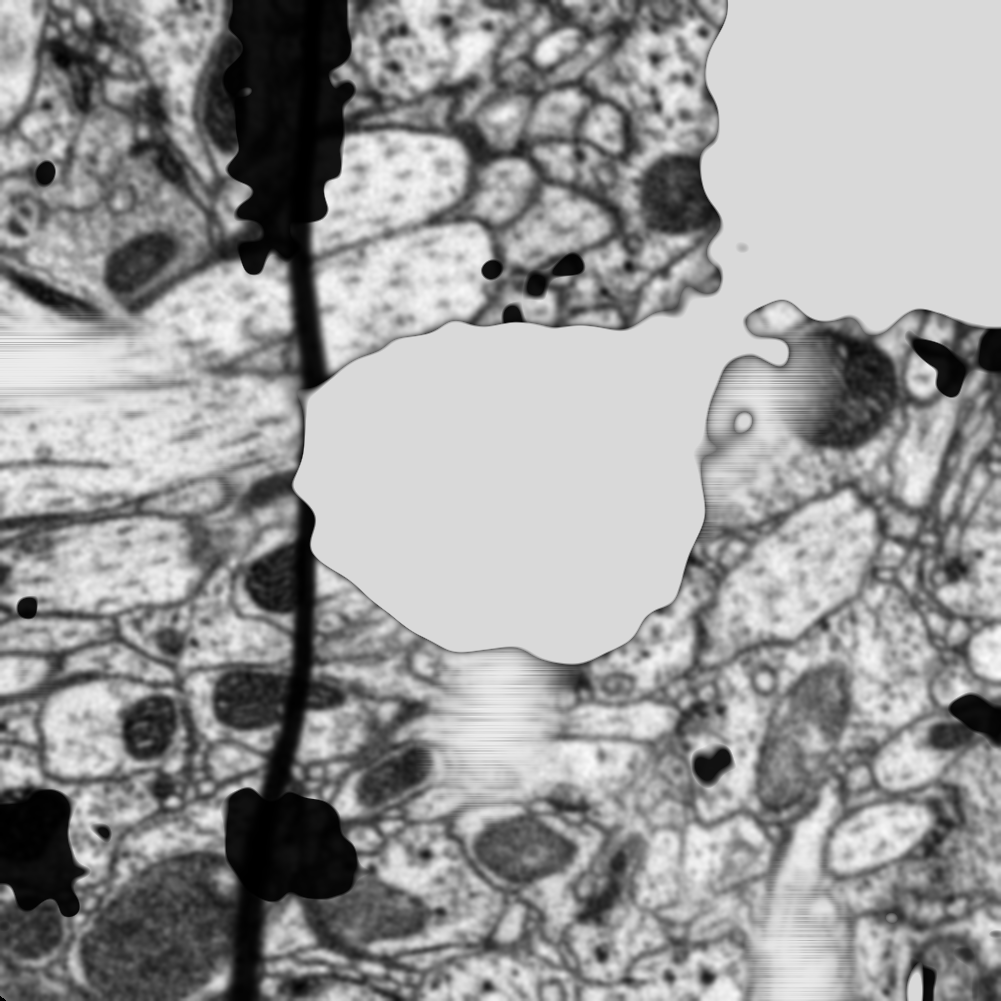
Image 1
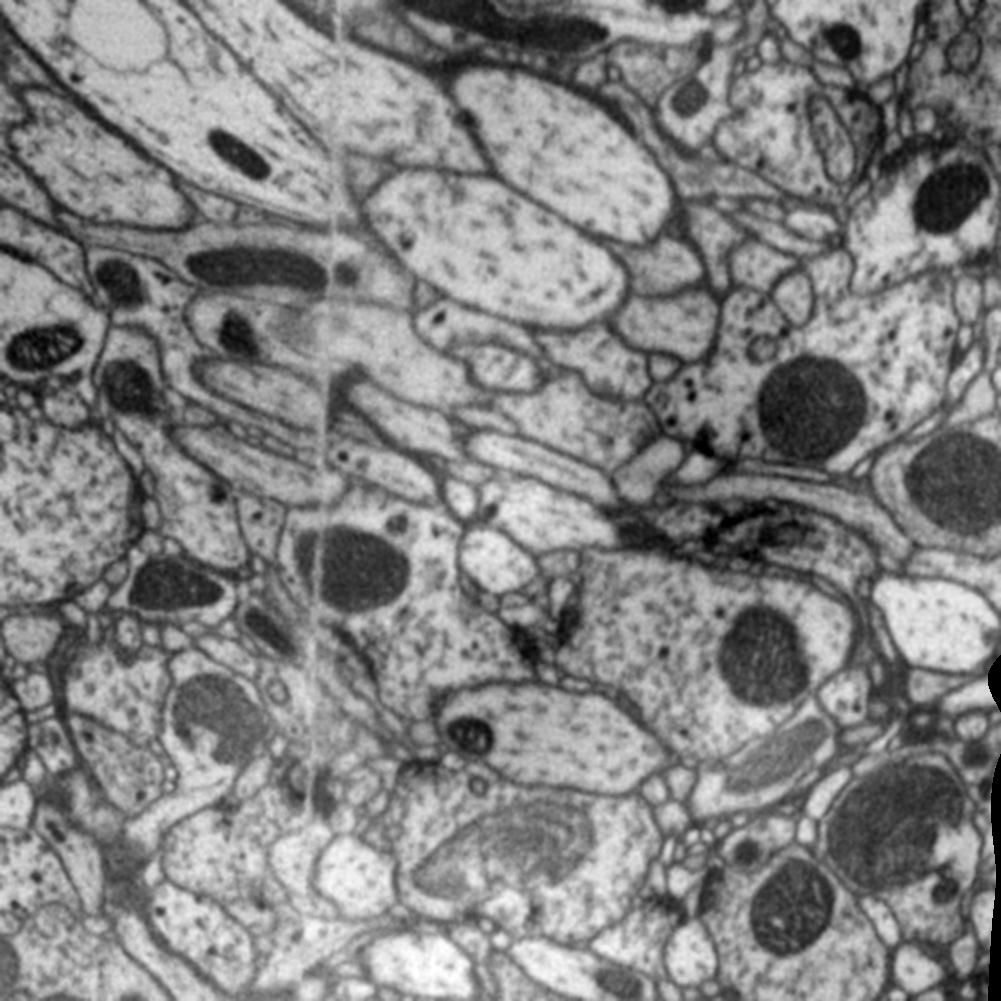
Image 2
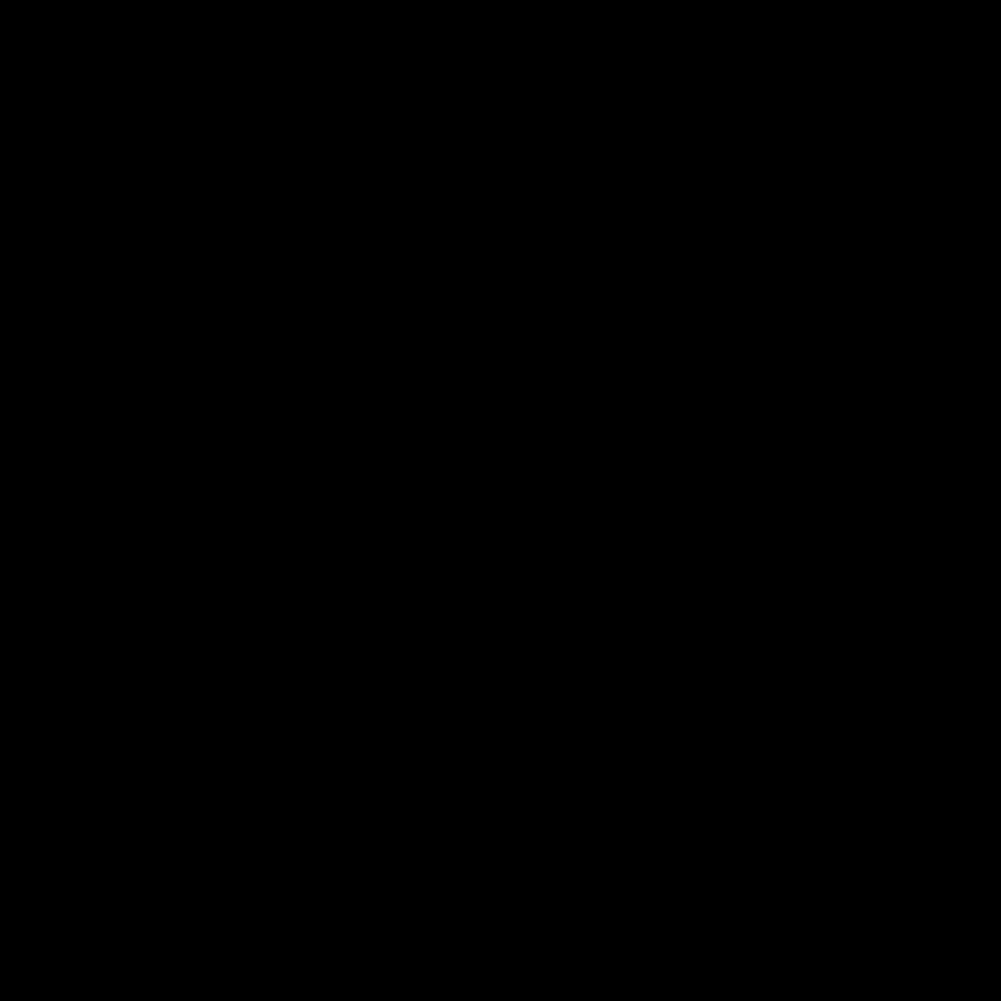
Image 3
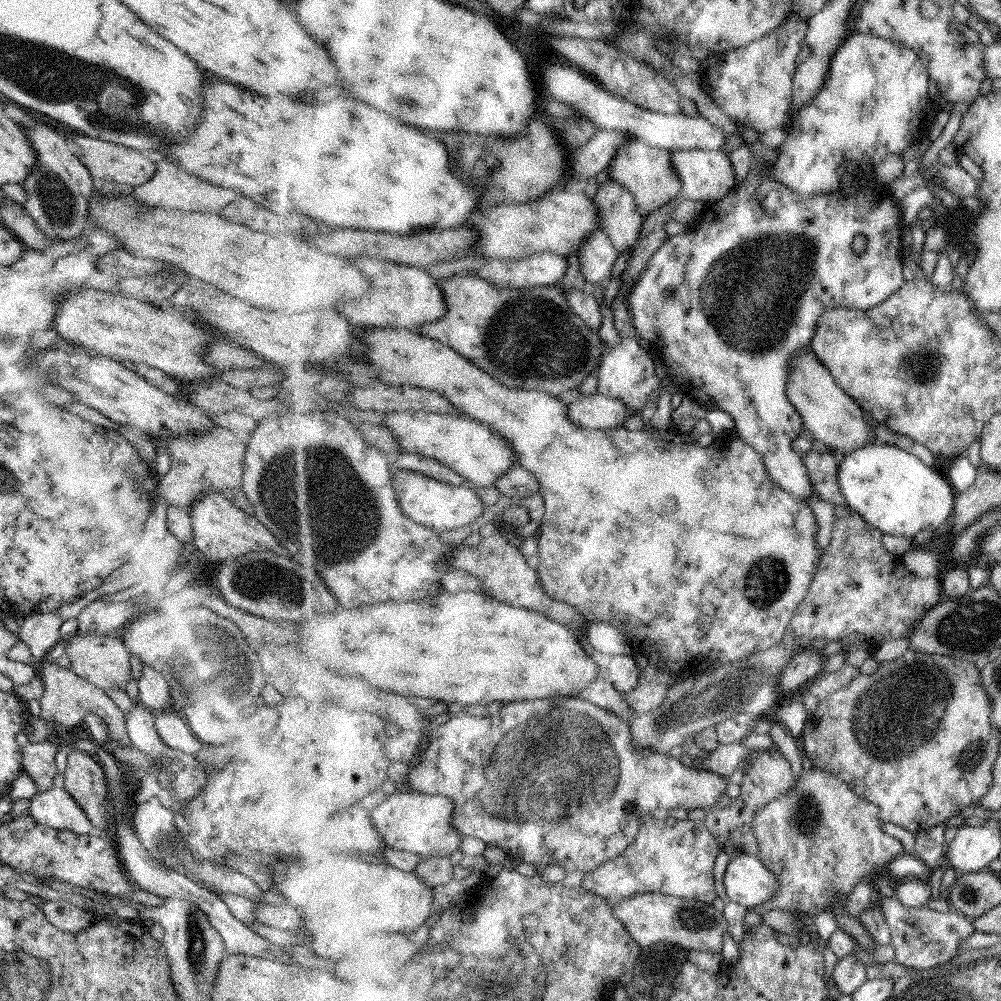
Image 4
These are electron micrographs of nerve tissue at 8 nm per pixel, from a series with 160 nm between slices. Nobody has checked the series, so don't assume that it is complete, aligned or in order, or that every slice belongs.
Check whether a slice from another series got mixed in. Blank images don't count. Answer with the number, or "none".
none

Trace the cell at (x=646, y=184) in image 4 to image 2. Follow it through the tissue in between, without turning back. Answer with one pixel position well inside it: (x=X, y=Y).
(x=754, y=264)

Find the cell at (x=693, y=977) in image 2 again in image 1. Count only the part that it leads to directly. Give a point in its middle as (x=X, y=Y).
(x=999, y=651)

